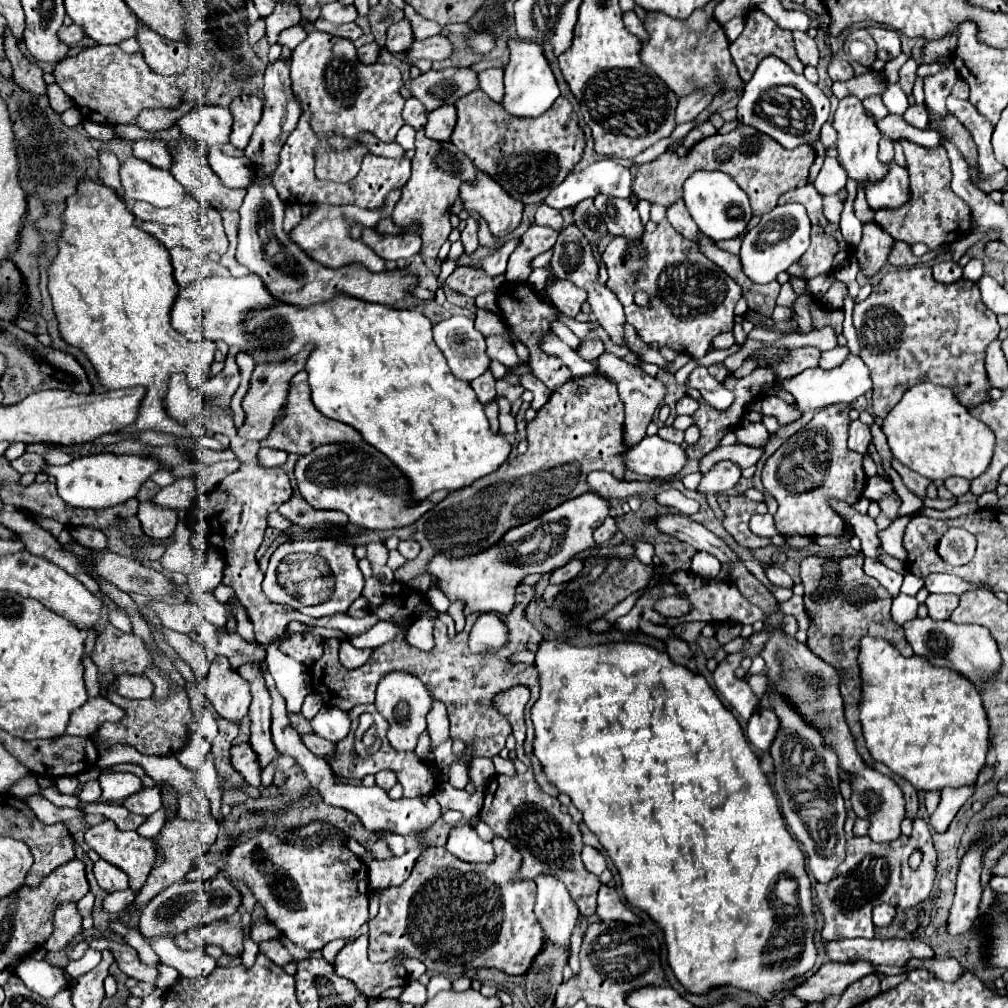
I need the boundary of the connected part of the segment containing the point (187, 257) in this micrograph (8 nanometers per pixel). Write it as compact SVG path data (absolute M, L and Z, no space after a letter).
M170 248L170 260L172 260L172 268L174 268L174 280L180 288L188 286L194 280L212 276L212 268L220 268L220 262L212 262L208 258L190 254L190 250L186 248Z

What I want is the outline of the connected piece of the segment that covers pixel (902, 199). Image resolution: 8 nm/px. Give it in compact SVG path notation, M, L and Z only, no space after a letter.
M896 160L888 162L888 176L880 180L880 184L868 184L864 188L868 204L872 210L878 208L896 208L908 202L910 190L908 190L908 172L906 168L898 166Z

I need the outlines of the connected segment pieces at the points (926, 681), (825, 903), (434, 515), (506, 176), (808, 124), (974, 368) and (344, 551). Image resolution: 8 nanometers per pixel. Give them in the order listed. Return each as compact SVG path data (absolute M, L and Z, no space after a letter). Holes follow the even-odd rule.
M862 638L858 664L864 692L860 724L874 760L906 778L916 790L972 786L986 764L990 738L974 684L958 672L936 668L924 656L904 658L882 638Z
M922 820L922 836L914 832L906 838L896 838L888 844L878 844L870 836L854 836L846 844L846 860L840 864L838 874L828 884L816 882L816 902L824 916L822 940L842 940L842 938L874 938L872 908L876 904L892 904L900 908L920 906L932 892L936 877L938 858L932 844L930 828ZM914 848L924 852L924 860L918 870L910 870L908 856Z
M600 374L572 378L552 392L536 418L528 422L528 450L524 454L516 456L512 462L504 462L496 472L490 472L474 484L450 492L414 524L398 530L374 530L374 534L378 538L390 538L394 534L420 542L422 552L412 560L412 578L428 572L428 562L436 554L464 558L484 552L500 542L504 532L514 526L526 524L558 504L588 492L586 472L606 470L622 480L626 472L620 458L626 446L622 426L624 406L610 378Z
M472 90L456 102L458 124L450 142L460 148L482 172L492 176L512 198L534 204L554 190L580 162L584 152L584 132L566 98L558 98L544 116L536 120L510 120L502 106L482 90Z
M766 56L750 82L746 82L742 90L742 98L738 102L738 120L748 124L762 134L768 134L784 148L792 150L800 144L814 144L820 134L820 126L830 116L830 102L824 92L810 84L802 74L796 74L788 68L788 64L780 62L776 56Z
M928 266L900 268L886 274L872 294L856 304L854 326L862 346L860 358L870 368L874 382L872 410L878 418L886 418L910 386L926 380L952 388L966 408L990 400L984 352L998 338L1000 326L996 314L980 300L976 282L960 278L958 282L942 284L932 278L932 268ZM884 310L894 314L872 314Z
M334 540L293 541L281 544L270 557L262 588L272 602L292 606L312 618L322 618L346 612L362 594L364 576L350 544Z

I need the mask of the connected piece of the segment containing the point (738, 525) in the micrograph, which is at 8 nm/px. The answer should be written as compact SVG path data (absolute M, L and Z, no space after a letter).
M720 494L718 504L726 514L724 528L734 536L734 540L740 546L754 550L754 548L764 548L770 544L768 538L760 538L760 536L752 534L748 528L748 520L754 512L760 512L760 514L766 512L764 502L752 502L742 494Z

